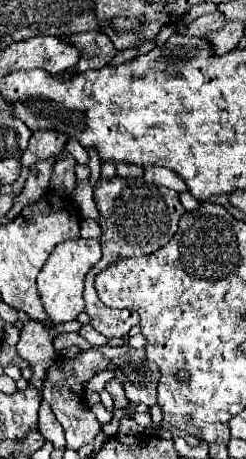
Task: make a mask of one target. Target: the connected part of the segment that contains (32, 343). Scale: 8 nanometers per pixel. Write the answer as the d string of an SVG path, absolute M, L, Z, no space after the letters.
M29 321L21 329L21 339L17 343L17 353L27 359L33 367L33 385L41 391L41 379L45 379L45 369L49 369L49 363L57 359L57 351L53 349L53 337L59 331L45 327L39 321Z

